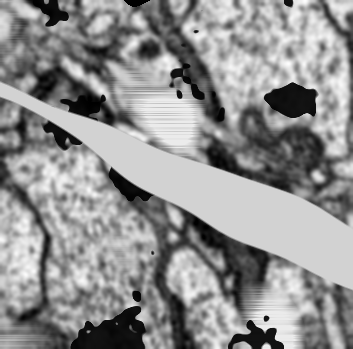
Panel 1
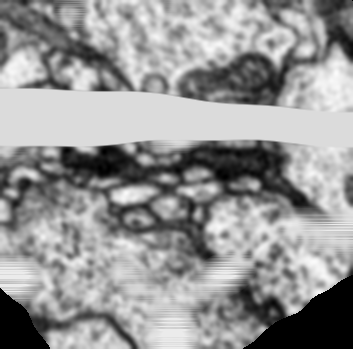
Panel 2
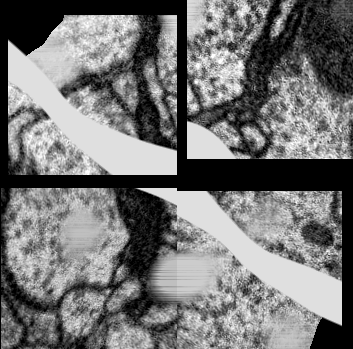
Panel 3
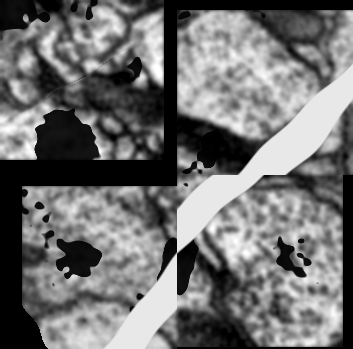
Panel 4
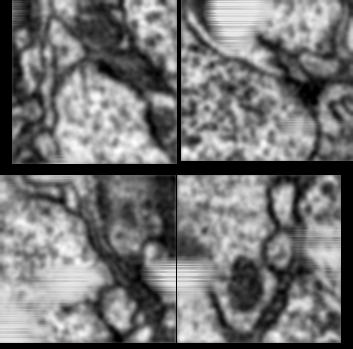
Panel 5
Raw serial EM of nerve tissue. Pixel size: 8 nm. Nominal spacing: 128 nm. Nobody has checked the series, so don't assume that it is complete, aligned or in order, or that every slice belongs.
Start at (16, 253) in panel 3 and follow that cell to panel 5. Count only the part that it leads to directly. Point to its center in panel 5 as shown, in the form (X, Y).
(108, 149)

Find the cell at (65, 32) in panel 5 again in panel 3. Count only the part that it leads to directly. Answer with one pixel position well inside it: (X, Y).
(82, 307)

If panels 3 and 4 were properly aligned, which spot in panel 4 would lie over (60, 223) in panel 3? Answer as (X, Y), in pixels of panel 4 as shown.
(224, 59)

